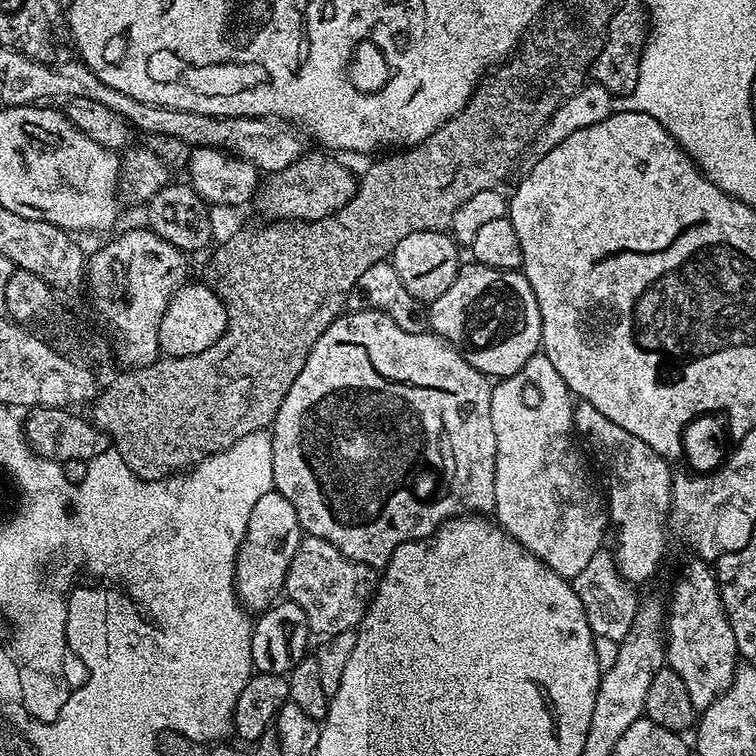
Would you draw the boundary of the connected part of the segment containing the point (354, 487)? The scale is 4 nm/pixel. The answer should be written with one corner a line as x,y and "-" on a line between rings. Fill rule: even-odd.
366,308
363,310
348,310
337,316
335,322
326,329
318,338
318,342
314,342
314,346
310,350
310,354
306,358
306,366
302,366
302,374
298,374
298,378
294,378
294,386
290,386
290,390
286,394
286,398
282,402
282,406
276,415
276,421
272,423
270,429
270,443
272,445
272,483
275,491
281,492
285,498
294,506
294,510
298,514
298,522
301,529
309,536
317,536
326,542
330,542
344,556
348,556
352,560
357,560
363,564
368,564
372,568
380,570
388,563
388,559
394,554
394,550
398,550
398,546
402,546
408,540
421,540
430,534
438,531
448,520
452,520
455,516
466,516
469,514
488,514
496,507
494,502
494,470
496,469
496,439
494,438
494,422
490,418
490,402
492,401
493,385
490,383
489,377
483,372
478,371
474,366
470,366
470,362
466,362
466,358
451,344
447,344
441,336
429,330
422,334
406,334
406,330
402,330
402,326
398,326
394,322
394,318
390,318
385,312
375,308

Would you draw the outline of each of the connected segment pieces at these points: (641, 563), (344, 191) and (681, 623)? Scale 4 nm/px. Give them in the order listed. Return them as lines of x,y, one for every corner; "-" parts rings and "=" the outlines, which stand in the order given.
580,400
575,405
572,414
574,432
581,441
592,447
592,452
596,455
596,460
600,463
600,468
604,471
604,480
608,483
606,488
606,507
611,523
616,528
616,548
614,547
614,557
616,559
617,570
620,571
628,584
638,586
643,580
648,580
660,568
660,559
664,556
664,528
666,532
666,521
668,513
672,507
672,481
674,472
671,472
669,461
662,459
642,438
634,438
630,430
622,430
618,422
610,422
602,410
594,410
590,402
=
309,151
286,169
269,172
259,181
254,200
268,215
265,217
272,220
317,220
334,214
350,202
358,187
357,177
352,177
351,170
339,164
335,155
320,152
=
695,562
680,576
680,581
672,588
672,601
669,599
666,604
666,664
667,667
673,668
678,674
678,678
682,678
682,682
686,682
686,690
690,690
690,702
698,710
708,708
716,699
723,694
725,690
732,684
732,679
736,673
738,663
738,653
736,643
734,642
734,630
730,630
730,622
724,613
724,607
720,601
720,591
716,582
716,573
707,563

